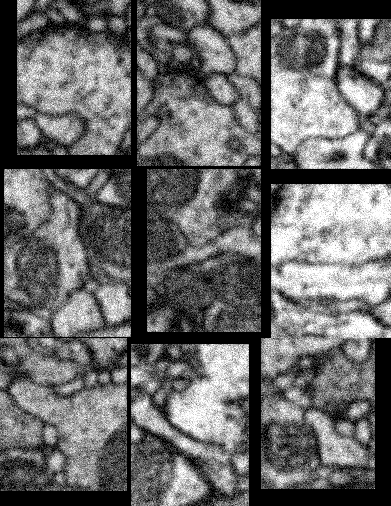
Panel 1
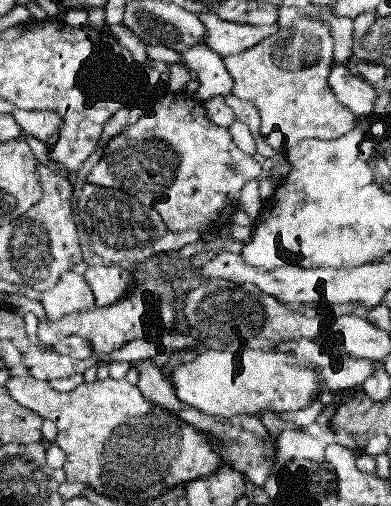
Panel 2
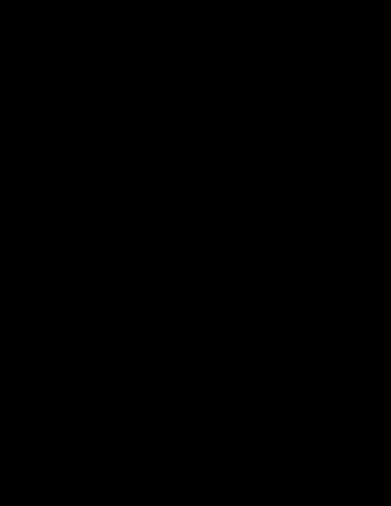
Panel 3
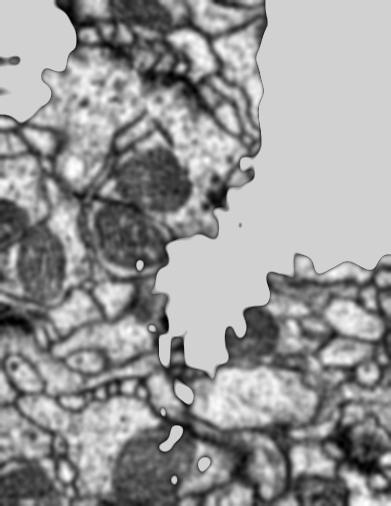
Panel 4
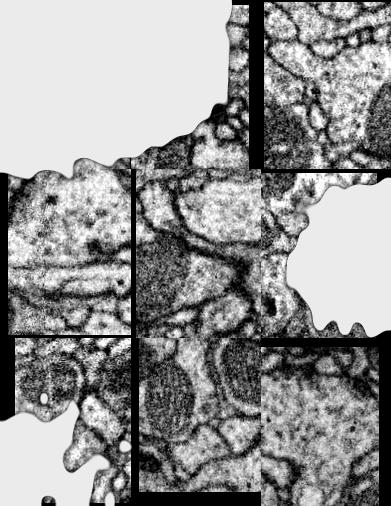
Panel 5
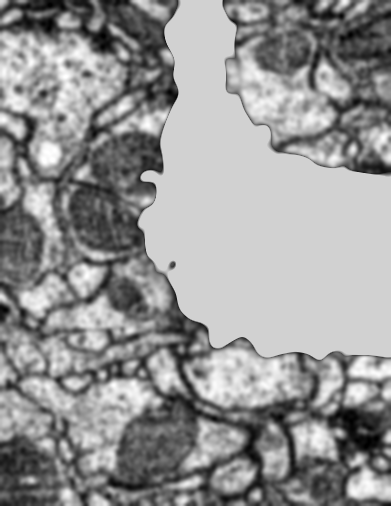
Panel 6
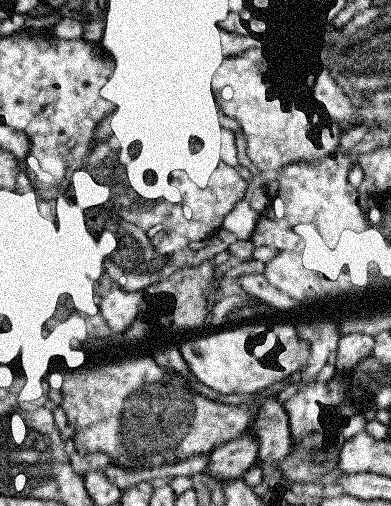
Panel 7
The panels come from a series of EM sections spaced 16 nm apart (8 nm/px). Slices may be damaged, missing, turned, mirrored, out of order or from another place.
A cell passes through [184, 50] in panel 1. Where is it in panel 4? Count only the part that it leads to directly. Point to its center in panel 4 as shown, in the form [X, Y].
[167, 61]

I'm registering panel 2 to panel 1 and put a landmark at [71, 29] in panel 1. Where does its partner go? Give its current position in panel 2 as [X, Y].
[50, 24]

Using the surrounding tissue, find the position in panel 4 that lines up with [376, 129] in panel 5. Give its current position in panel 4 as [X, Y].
[124, 482]

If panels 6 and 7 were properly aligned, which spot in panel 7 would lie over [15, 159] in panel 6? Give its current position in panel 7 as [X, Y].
[17, 177]

